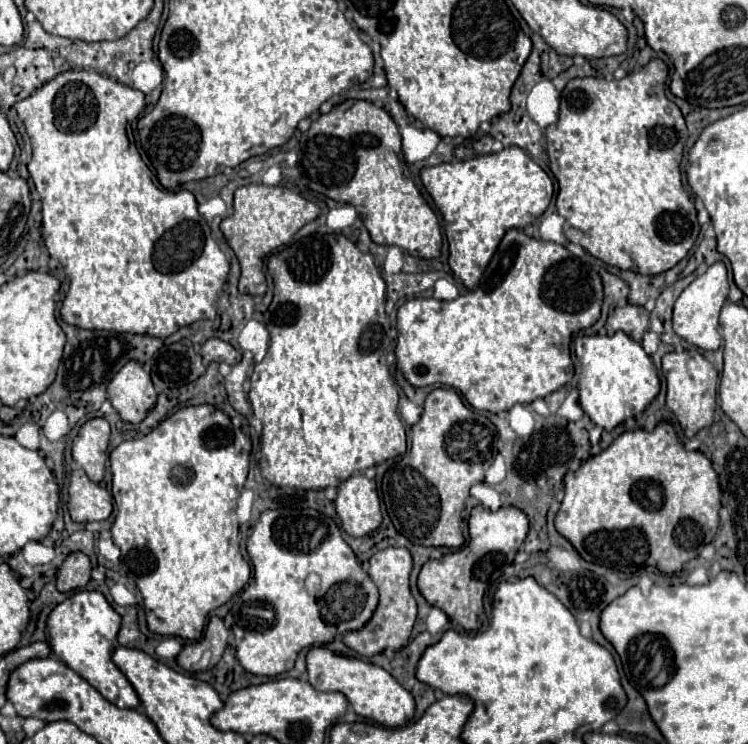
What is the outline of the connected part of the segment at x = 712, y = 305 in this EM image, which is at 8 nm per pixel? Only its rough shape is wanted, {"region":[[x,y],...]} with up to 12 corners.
{"region":[[712,264],[674,304],[674,332],[718,350],[726,266]]}

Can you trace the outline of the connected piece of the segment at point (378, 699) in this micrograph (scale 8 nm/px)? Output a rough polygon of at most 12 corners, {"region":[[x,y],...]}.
{"region":[[312,648],[308,682],[388,728],[414,696],[384,668]]}

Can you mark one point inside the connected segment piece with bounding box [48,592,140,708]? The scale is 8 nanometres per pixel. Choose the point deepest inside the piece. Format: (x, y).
(83, 629)

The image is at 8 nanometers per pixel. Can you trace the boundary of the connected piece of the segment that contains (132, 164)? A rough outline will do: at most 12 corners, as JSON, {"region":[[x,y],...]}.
{"region":[[84,70],[16,104],[60,316],[166,338],[230,264],[156,188],[144,94]]}

